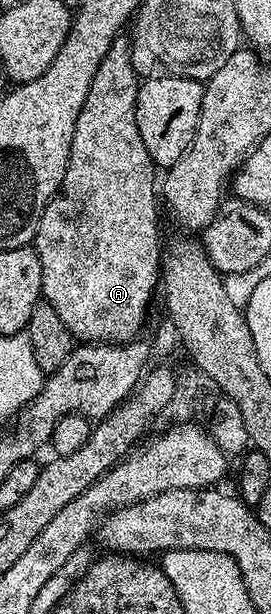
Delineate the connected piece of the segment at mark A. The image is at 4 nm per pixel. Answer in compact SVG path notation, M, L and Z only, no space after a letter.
M118 38L111 50L107 50L107 58L99 62L99 70L95 70L95 78L91 78L91 90L87 90L87 98L83 102L83 110L79 110L79 122L75 122L75 138L71 138L71 154L67 162L67 170L63 174L63 182L57 189L47 207L41 211L39 226L35 237L37 257L43 270L41 294L44 303L55 306L63 326L71 330L74 341L87 344L128 344L129 341L138 339L142 335L141 327L149 316L149 303L153 300L153 291L159 288L159 273L163 259L163 240L161 232L157 229L157 204L159 208L159 188L153 184L155 165L151 154L147 154L147 146L143 146L143 138L139 135L139 126L135 122L135 106L137 105L137 89L139 77L133 68L131 54L129 53L130 41Z

